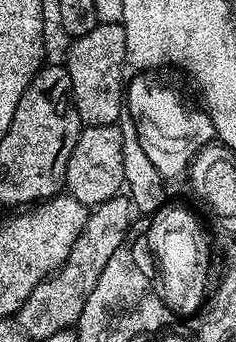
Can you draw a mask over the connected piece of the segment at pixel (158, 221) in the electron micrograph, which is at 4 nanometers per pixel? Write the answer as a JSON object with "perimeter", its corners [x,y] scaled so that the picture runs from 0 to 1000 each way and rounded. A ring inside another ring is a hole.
{"perimeter":[[[720,591],[686,594],[631,643],[636,670],[619,678],[619,702],[636,711],[636,737],[653,746],[657,766],[669,769],[665,816],[678,822],[678,863],[703,886],[708,915],[835,927],[860,909],[881,874],[881,845],[898,830],[890,713],[856,681],[856,655],[831,623],[801,620],[771,596]]]}

